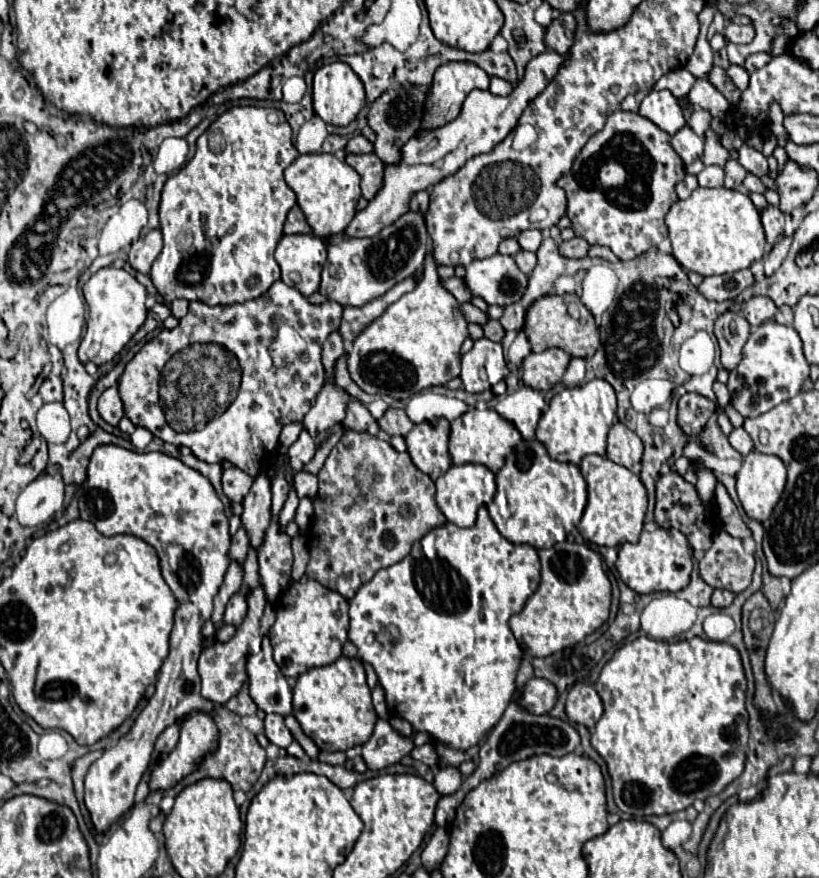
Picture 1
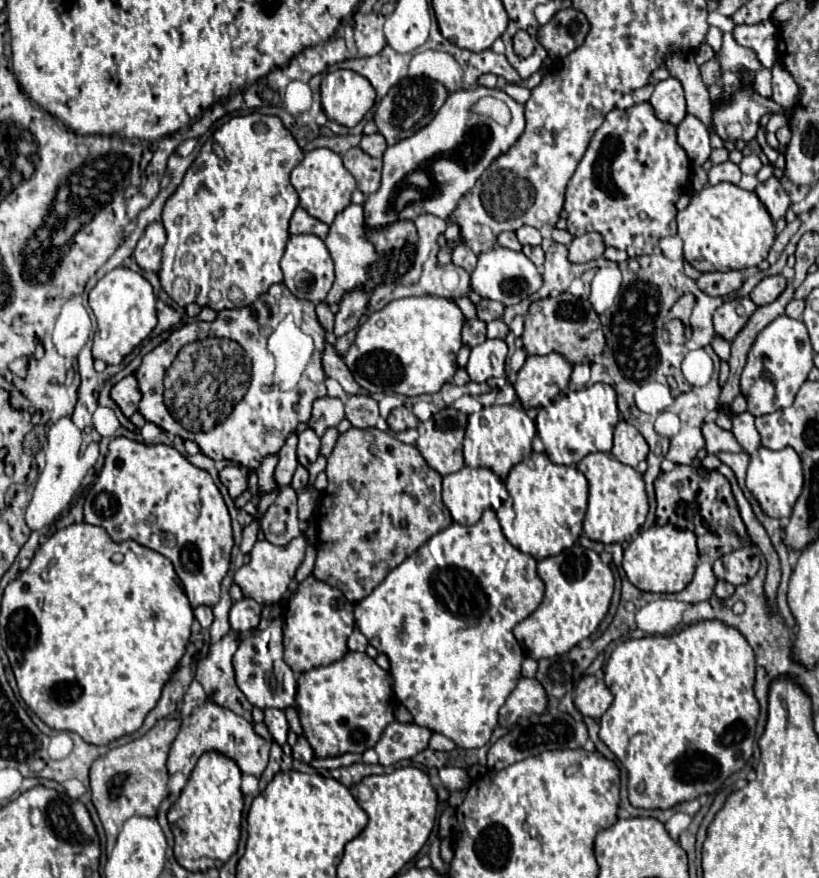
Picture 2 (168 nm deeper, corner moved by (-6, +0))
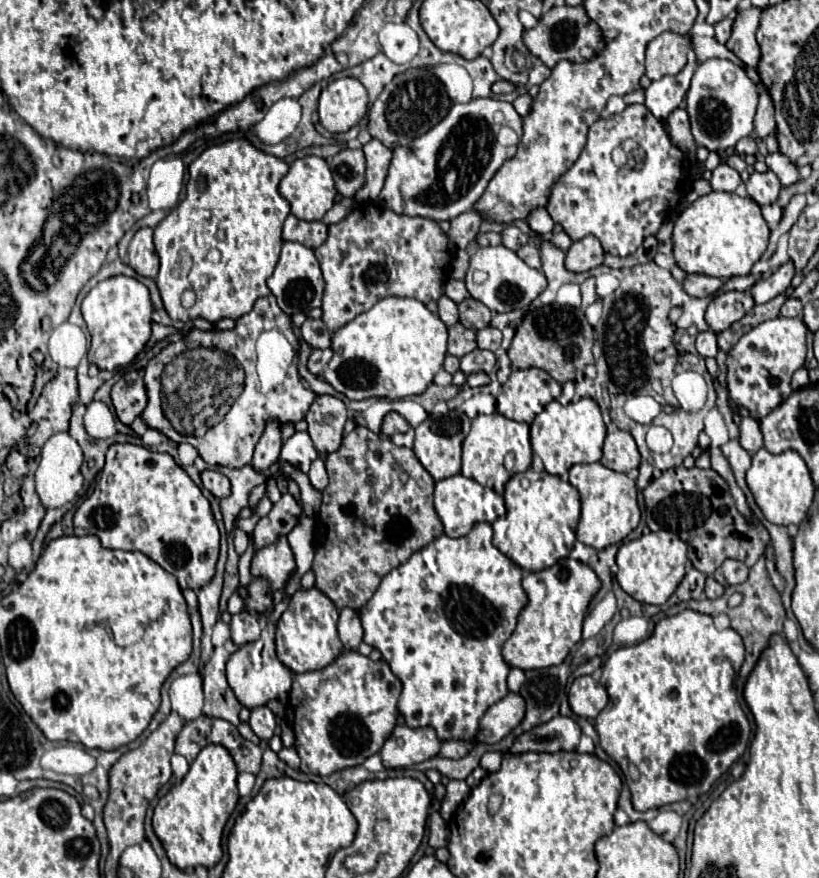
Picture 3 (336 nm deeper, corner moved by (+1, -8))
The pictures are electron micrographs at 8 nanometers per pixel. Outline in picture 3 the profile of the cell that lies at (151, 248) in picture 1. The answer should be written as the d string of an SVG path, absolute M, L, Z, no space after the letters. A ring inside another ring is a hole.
M140 228L130 246L128 246L128 256L130 256L130 266L146 278L156 278L160 258L156 254L154 242L152 242L152 228Z

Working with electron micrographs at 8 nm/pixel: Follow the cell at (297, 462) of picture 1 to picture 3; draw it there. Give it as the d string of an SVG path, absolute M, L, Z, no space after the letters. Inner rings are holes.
M296 432L292 438L288 438L282 444L280 460L294 464L302 472L308 472L310 462L316 458L318 458L318 452L314 452L314 446L312 446L308 432Z

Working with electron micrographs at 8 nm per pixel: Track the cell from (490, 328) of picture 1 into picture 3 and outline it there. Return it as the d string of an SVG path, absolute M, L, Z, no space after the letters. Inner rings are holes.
M488 326L488 328L478 330L478 348L496 352L496 348L500 346L500 342L502 342L502 332L498 328Z

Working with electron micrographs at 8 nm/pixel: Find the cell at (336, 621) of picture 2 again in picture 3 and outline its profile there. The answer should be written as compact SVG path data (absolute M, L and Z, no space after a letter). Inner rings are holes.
M318 588L312 590L298 590L286 612L280 616L276 626L276 656L278 660L288 666L294 674L320 670L334 662L342 652L342 642L338 638L338 608L334 602L318 592Z

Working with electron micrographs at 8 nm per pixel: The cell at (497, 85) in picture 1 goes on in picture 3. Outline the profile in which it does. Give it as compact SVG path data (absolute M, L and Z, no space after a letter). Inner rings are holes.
M522 94L522 96L518 96L516 100L514 100L514 108L516 108L516 112L520 114L520 116L528 116L528 112L530 112L530 108L532 108L532 96L530 94Z

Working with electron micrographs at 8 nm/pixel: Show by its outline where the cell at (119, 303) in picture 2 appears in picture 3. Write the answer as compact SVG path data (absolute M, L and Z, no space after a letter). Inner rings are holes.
M114 276L94 286L82 300L82 316L92 338L88 360L100 370L116 370L132 362L150 338L152 312L154 308L150 302L150 292L136 278Z

